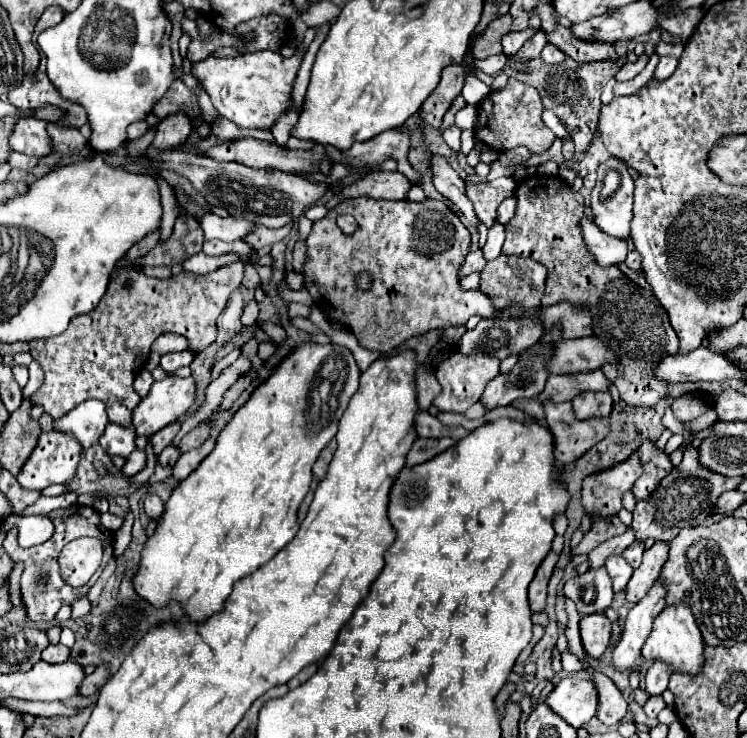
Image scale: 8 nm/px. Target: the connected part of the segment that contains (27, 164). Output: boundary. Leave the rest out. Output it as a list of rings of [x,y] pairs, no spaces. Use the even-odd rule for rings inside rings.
[[[12,152],[9,156],[8,163],[12,168],[32,169],[37,165],[37,159],[18,152]],[[15,159],[17,159],[17,161],[15,161]]]

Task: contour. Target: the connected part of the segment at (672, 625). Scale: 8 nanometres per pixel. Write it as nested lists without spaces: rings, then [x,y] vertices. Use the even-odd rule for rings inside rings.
[[[671,605],[671,607],[665,607],[653,621],[653,631],[647,637],[645,647],[641,651],[641,671],[645,671],[645,667],[651,663],[661,661],[671,669],[671,673],[683,673],[683,675],[695,677],[705,667],[703,651],[705,651],[703,635],[697,623],[693,621],[693,615],[689,613],[689,609],[685,609],[685,605]]]

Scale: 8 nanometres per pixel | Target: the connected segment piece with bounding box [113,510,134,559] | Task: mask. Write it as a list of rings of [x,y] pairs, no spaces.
[[[131,510],[127,512],[124,520],[122,527],[114,533],[113,554],[115,559],[123,554],[132,539],[131,529],[134,523],[134,516]]]

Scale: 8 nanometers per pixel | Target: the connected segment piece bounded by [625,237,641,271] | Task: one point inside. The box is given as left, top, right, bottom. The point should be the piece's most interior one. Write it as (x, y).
(633, 260)

